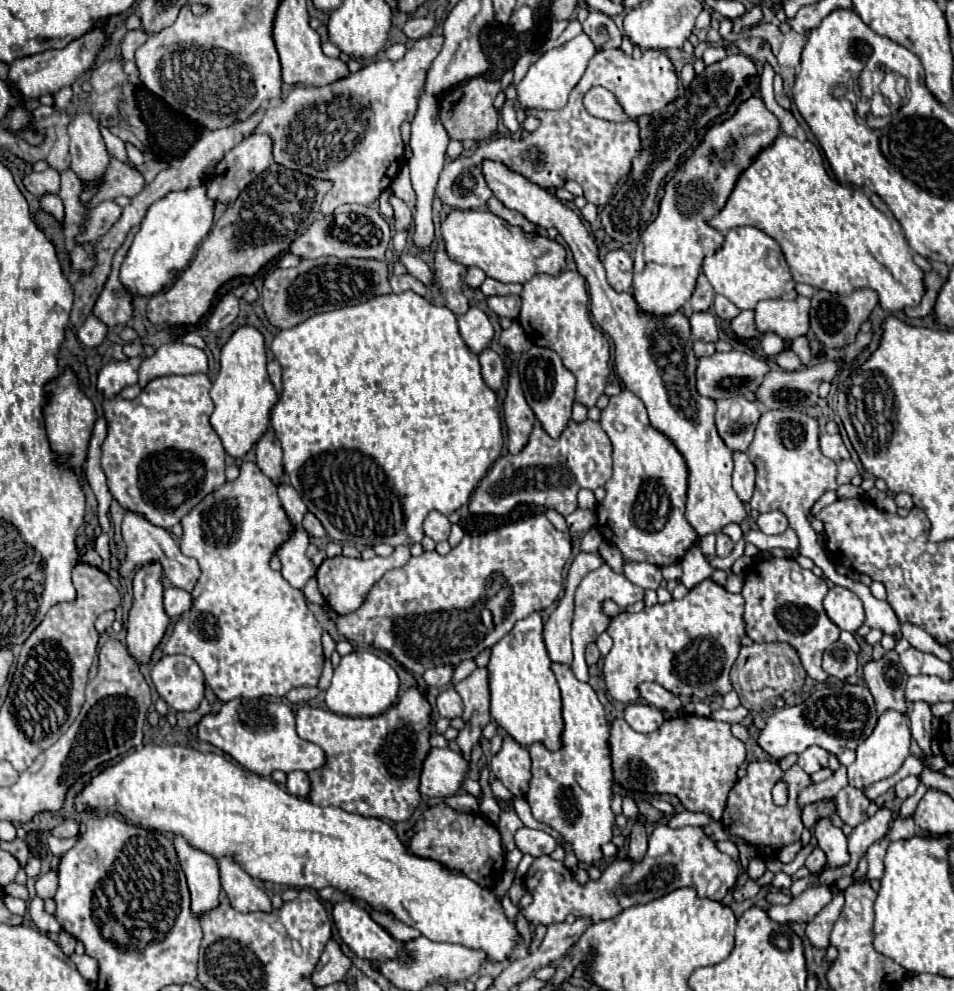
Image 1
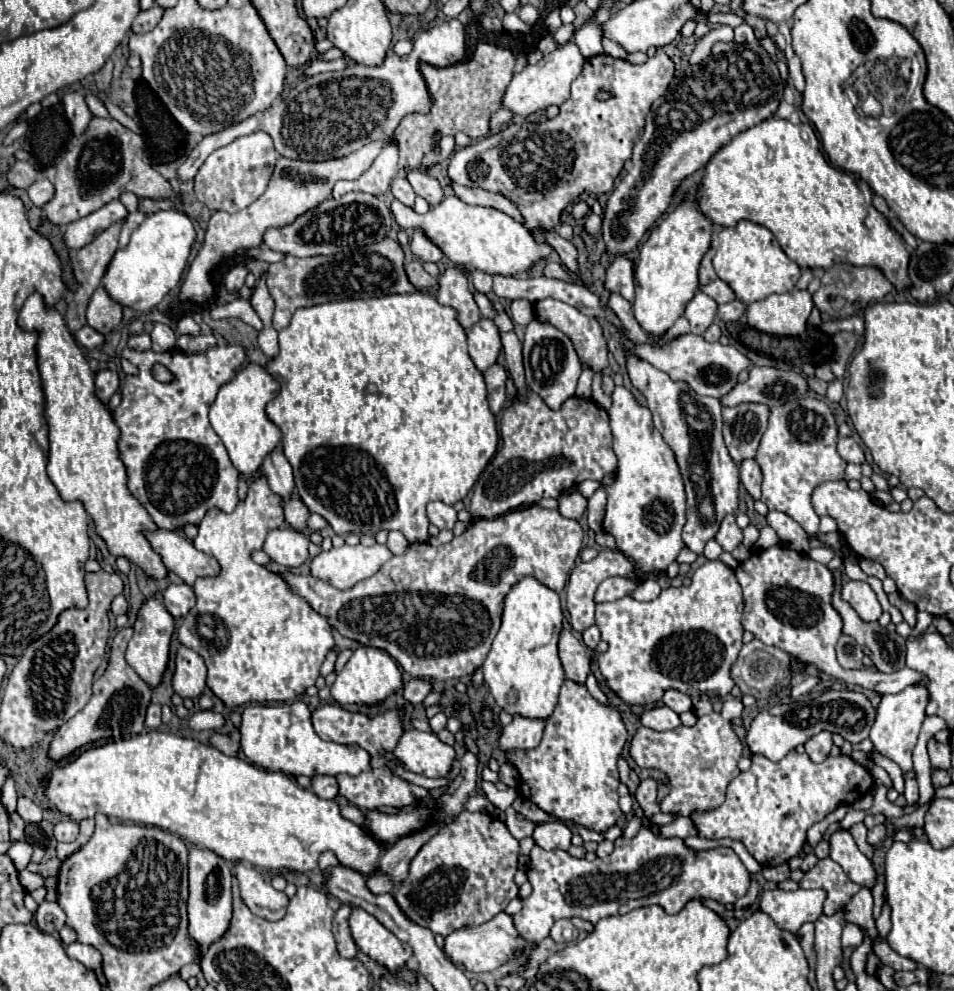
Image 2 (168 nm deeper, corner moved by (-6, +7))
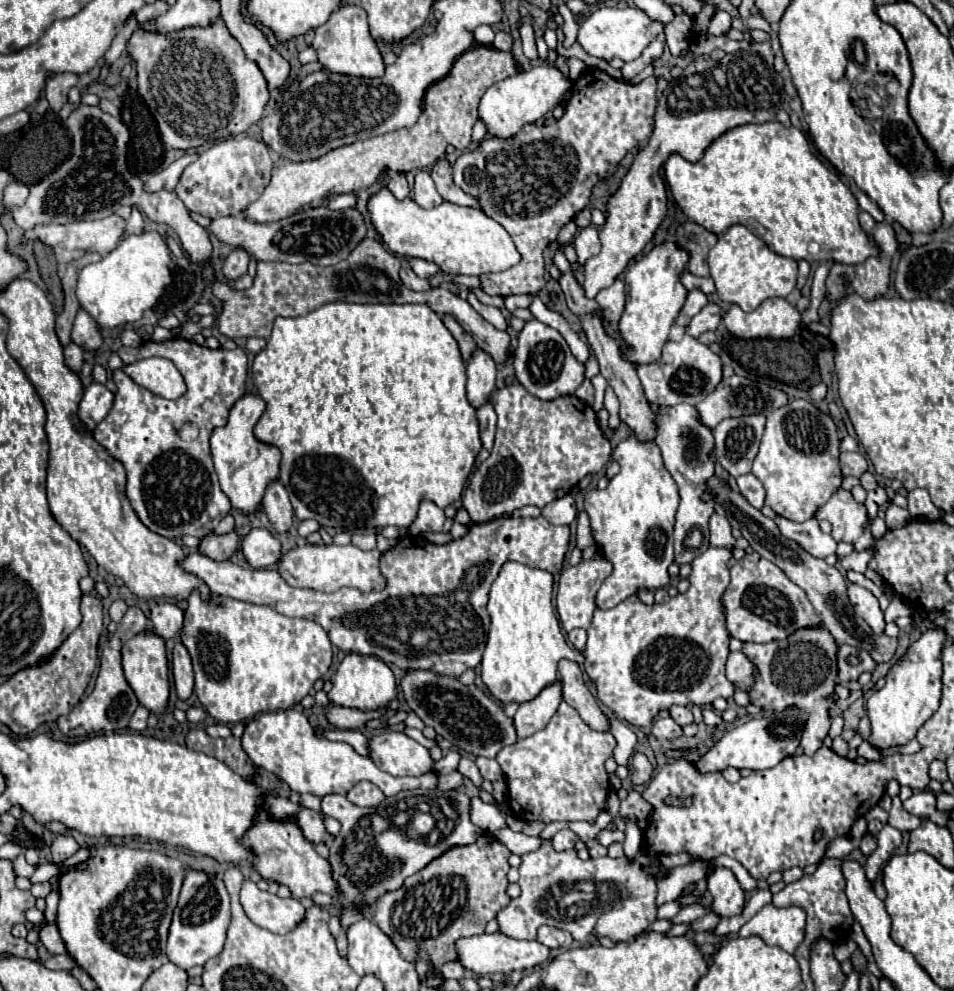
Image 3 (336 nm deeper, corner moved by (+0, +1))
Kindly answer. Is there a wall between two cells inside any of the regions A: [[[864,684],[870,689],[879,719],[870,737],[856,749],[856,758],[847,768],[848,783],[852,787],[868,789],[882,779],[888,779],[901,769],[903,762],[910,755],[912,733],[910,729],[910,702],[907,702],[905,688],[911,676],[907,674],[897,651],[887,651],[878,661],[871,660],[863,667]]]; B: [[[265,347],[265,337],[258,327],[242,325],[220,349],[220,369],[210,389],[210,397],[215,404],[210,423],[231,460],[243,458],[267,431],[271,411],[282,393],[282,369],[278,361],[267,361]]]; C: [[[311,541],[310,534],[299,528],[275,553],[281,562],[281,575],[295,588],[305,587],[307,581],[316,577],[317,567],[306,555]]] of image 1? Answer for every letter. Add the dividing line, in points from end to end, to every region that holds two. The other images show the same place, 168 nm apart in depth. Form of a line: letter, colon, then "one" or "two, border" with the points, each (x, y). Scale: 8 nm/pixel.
A: two, border (879, 716), (890, 709), (907, 716)
B: two, border (268, 362), (266, 370), (270, 382), (278, 395)
C: one

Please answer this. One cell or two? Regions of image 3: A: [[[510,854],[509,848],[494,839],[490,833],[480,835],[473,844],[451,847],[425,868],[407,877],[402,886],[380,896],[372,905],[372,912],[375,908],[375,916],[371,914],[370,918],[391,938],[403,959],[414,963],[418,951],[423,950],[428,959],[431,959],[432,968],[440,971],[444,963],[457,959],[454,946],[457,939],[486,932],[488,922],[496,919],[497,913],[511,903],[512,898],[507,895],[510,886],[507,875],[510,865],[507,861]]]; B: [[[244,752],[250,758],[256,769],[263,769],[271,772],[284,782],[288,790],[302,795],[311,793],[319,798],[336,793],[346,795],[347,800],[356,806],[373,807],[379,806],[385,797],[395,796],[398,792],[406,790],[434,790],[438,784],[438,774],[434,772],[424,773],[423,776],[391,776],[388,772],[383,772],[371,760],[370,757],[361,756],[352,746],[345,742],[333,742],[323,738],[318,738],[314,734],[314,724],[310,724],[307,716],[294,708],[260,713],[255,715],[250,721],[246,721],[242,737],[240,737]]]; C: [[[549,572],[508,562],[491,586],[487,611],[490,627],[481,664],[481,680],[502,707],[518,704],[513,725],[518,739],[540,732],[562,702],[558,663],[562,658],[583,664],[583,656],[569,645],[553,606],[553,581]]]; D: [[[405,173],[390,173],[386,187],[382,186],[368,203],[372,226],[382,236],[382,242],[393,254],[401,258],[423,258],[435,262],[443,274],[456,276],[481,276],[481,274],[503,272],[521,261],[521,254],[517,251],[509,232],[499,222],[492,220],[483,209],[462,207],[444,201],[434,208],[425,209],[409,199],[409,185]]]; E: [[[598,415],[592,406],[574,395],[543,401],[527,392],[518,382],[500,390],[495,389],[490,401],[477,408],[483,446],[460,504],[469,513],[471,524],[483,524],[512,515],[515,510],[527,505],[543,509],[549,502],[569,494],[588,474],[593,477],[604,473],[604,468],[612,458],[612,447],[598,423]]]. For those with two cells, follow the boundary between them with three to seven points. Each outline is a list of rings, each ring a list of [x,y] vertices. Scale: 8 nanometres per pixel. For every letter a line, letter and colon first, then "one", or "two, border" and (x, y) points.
A: one
B: two, border (345, 794), (360, 780), (367, 780), (374, 783), (385, 796)
C: two, border (557, 681), (548, 684), (532, 699), (518, 705)
D: two, border (386, 186), (398, 200), (407, 198)
E: two, border (490, 400), (497, 418), (493, 444), (487, 457), (476, 465)

